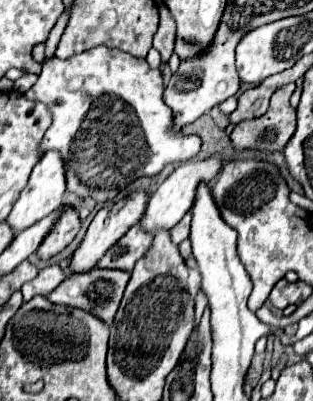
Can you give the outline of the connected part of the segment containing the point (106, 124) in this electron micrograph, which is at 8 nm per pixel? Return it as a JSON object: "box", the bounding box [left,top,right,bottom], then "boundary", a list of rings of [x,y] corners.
{"box":[26,47,200,203],"boundary":[[[94,47],[68,59],[46,59],[42,73],[26,97],[46,103],[54,115],[52,127],[46,131],[42,151],[58,149],[66,163],[68,191],[94,199],[98,203],[114,199],[128,183],[138,177],[154,177],[170,163],[182,163],[200,151],[198,137],[182,137],[172,131],[172,111],[162,103],[162,75],[152,69],[146,59],[132,57],[120,49]]]}

